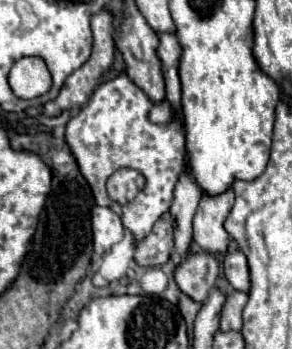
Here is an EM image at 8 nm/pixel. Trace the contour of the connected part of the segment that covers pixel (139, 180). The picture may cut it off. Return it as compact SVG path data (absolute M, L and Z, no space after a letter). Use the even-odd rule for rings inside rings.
M118 169L106 183L109 197L121 205L132 201L146 185L146 179L132 169Z

